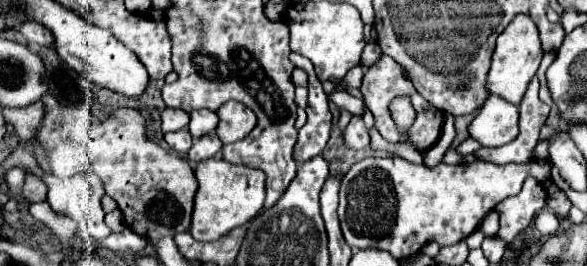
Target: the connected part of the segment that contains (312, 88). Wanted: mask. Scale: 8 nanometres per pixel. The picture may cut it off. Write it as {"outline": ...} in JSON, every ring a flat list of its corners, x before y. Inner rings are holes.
{"outline":[[290,54,290,60,296,68,306,70,308,74,308,120,298,132,298,144,294,148,294,156,298,162,306,162,308,158,320,154,328,142,330,134,330,110,328,110,328,96,322,90,322,82,314,74,312,62,308,58,302,58,300,54]]}

